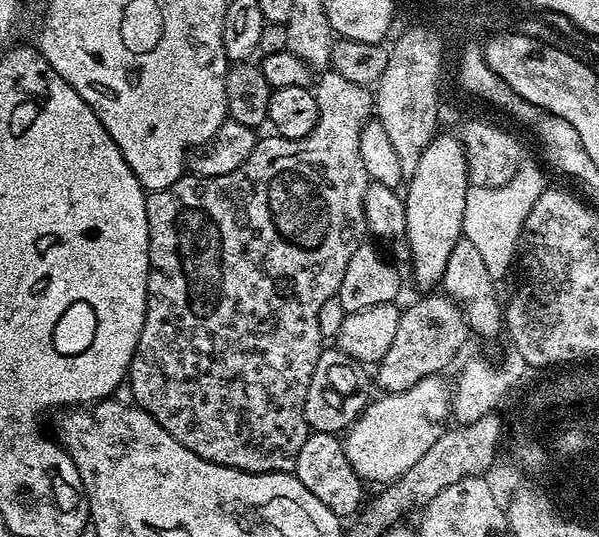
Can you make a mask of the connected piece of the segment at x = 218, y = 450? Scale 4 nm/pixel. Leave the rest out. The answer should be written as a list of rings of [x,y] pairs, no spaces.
[[[329,69],[315,80],[314,94],[320,112],[314,129],[306,137],[275,141],[276,143],[257,142],[254,153],[250,153],[248,160],[238,169],[234,169],[234,173],[209,179],[188,173],[166,190],[153,191],[146,198],[150,268],[148,315],[144,318],[142,333],[136,339],[132,364],[128,366],[127,386],[132,386],[132,395],[136,398],[133,399],[135,406],[150,413],[150,417],[154,417],[154,421],[158,421],[158,425],[162,425],[162,429],[166,429],[166,433],[174,437],[174,441],[186,445],[190,453],[202,457],[208,463],[239,471],[295,472],[296,458],[298,453],[302,453],[302,445],[310,434],[304,416],[306,389],[310,385],[314,365],[318,365],[322,350],[318,309],[322,309],[324,302],[337,298],[342,285],[342,273],[346,273],[346,265],[350,265],[354,249],[358,249],[365,242],[368,229],[364,216],[364,198],[370,180],[358,153],[358,141],[362,137],[362,129],[374,115],[373,92],[362,85],[354,85],[354,81],[346,81],[342,73]]]

